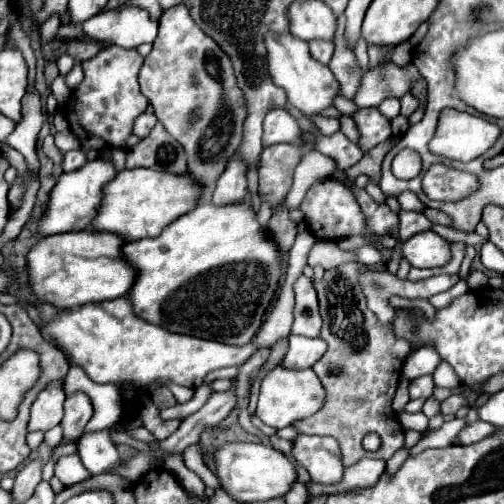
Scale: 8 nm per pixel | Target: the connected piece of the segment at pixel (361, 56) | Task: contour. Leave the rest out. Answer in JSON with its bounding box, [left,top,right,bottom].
[353,40,369,74]

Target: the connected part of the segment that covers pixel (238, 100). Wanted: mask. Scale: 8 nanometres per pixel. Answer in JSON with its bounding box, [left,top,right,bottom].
[139,4,247,188]

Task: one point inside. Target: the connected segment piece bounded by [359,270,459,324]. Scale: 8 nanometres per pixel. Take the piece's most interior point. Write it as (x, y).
(378, 287)

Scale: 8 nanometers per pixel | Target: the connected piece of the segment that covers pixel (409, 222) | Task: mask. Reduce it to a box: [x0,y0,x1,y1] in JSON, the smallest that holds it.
[399,210,433,240]

